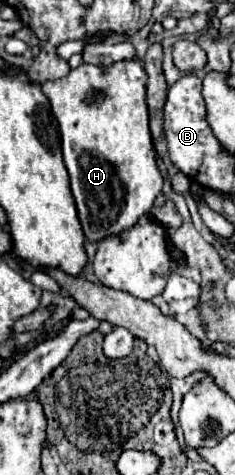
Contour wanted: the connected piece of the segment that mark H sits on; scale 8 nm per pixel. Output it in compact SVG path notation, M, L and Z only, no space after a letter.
M117 61L113 65L83 63L77 69L71 69L69 75L41 85L43 93L51 101L53 115L59 121L63 161L71 177L71 191L87 241L99 243L105 237L131 229L141 215L149 213L155 197L161 193L163 177L157 167L149 133L146 83L147 73L139 61Z

